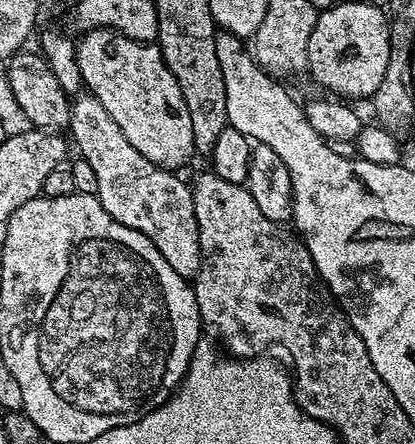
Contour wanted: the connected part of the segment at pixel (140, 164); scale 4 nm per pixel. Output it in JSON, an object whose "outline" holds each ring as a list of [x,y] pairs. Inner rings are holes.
{"outline":[[[82,93],[72,100],[67,131],[77,142],[76,154],[91,164],[99,181],[96,197],[103,209],[107,209],[115,221],[150,239],[155,249],[163,253],[163,261],[167,261],[179,277],[196,279],[201,268],[201,246],[192,186],[177,176],[180,174],[147,161],[147,157],[123,137],[123,129],[111,121],[111,113],[99,105],[94,95]]]}

